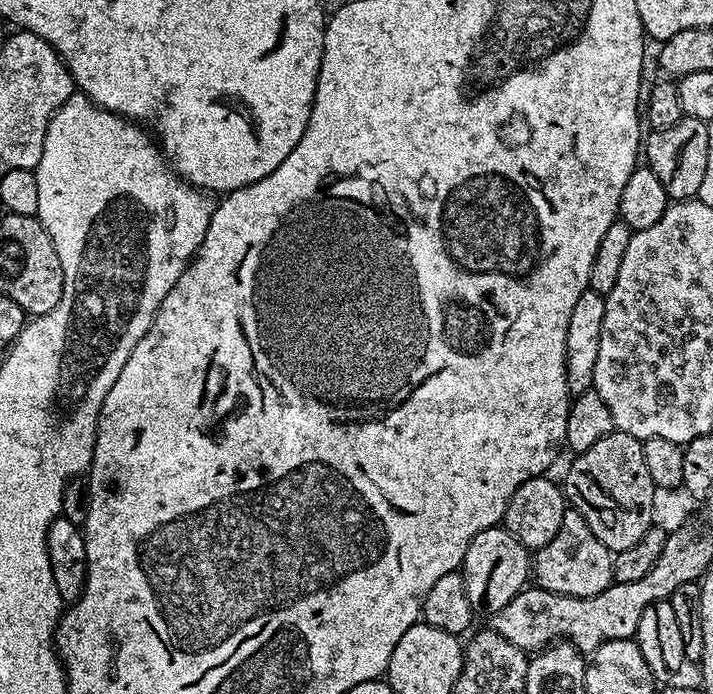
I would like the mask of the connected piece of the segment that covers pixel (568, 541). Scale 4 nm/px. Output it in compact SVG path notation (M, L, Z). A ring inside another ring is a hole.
M568 510L562 518L562 526L558 526L558 534L554 534L546 546L535 549L534 580L541 588L584 600L588 596L602 594L602 590L614 583L613 559L614 553L597 538L590 526L586 526L586 518L574 510Z

